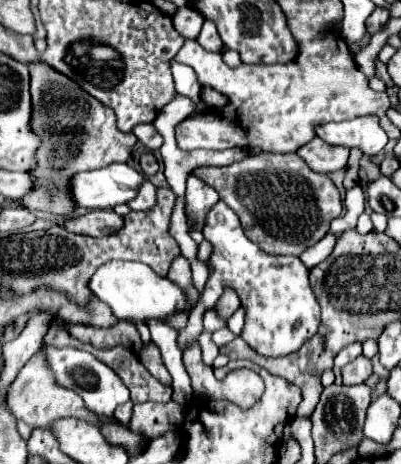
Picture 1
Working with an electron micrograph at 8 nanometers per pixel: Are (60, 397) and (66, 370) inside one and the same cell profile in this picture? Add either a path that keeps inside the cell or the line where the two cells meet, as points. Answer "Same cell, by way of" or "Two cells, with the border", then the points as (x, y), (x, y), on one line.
Two cells, with the border (41, 352), (59, 386), (68, 388), (82, 396), (85, 406), (89, 410), (100, 415), (113, 415)

